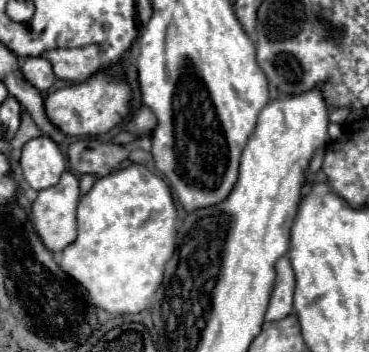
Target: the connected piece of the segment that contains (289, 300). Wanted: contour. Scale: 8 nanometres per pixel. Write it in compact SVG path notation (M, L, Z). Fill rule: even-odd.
M283 256L277 262L277 282L271 294L265 320L283 320L293 312L293 288L295 288L295 274L289 264L289 258Z

